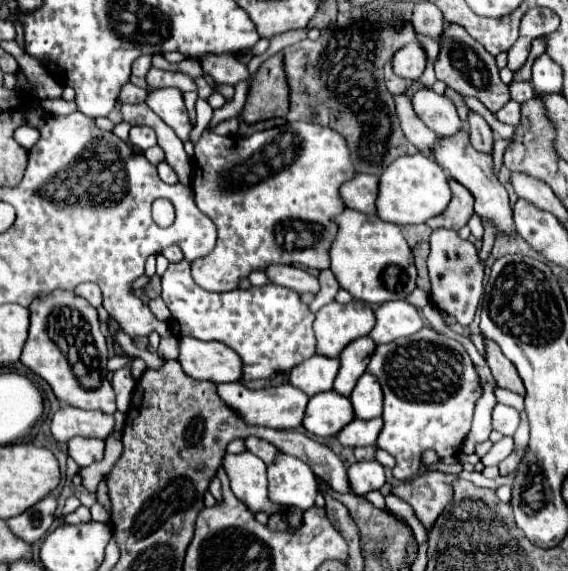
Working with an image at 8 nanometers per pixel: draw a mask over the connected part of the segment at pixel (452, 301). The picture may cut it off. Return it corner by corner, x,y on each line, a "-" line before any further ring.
433,230
431,234
431,254
427,260
429,278
431,278
431,300
437,308
453,314
459,324
469,326
477,304
483,294
483,264
477,258
477,250
469,240
459,238
455,230

